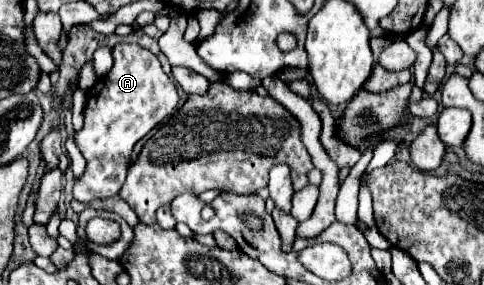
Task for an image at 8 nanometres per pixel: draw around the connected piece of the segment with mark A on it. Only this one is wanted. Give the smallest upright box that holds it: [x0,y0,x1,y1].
[73,42,179,204]

